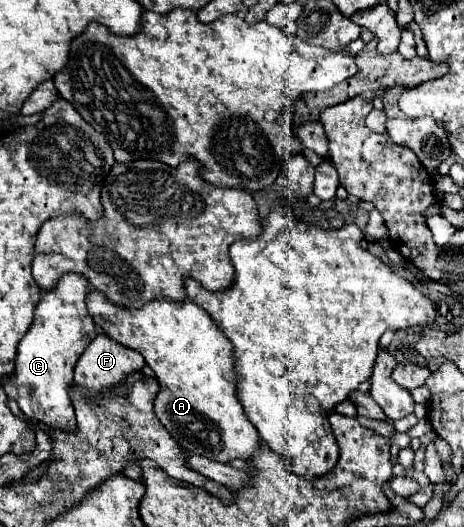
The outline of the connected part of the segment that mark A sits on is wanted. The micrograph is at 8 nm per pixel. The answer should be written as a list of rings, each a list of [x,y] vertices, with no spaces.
[[[90,289],[88,311],[102,333],[136,349],[156,373],[160,391],[154,401],[154,413],[180,447],[220,463],[246,459],[254,453],[260,437],[236,399],[232,343],[202,307],[188,299],[166,301],[156,297],[142,309],[122,309],[104,293]]]

